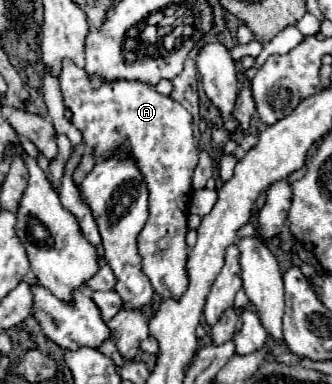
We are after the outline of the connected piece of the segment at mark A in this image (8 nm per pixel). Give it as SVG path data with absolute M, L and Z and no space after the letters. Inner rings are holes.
M63 61L63 71L59 77L65 105L71 109L73 125L83 133L85 145L95 149L95 157L109 157L119 145L129 145L131 155L141 169L147 189L149 189L149 219L139 235L139 253L143 257L143 273L149 277L155 293L161 299L177 299L189 287L189 273L185 261L189 257L189 247L185 243L187 235L187 209L191 199L191 179L197 165L199 147L193 139L193 119L191 115L171 97L161 97L155 87L141 81L115 81L105 85L93 85L85 69L79 69L73 61Z

